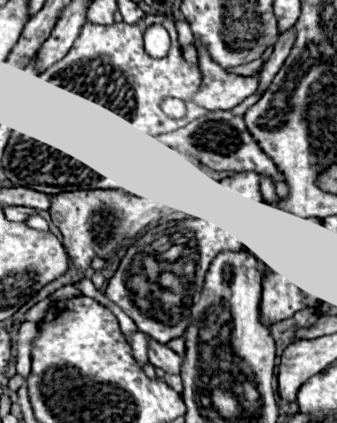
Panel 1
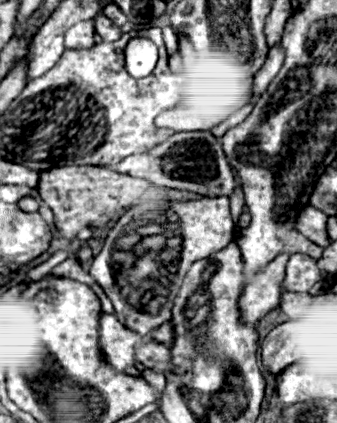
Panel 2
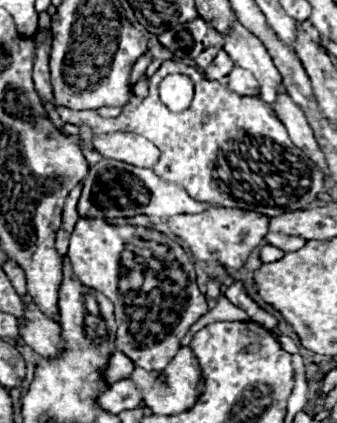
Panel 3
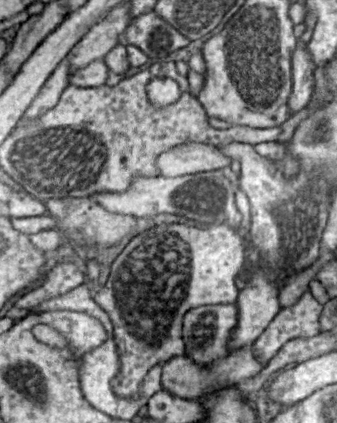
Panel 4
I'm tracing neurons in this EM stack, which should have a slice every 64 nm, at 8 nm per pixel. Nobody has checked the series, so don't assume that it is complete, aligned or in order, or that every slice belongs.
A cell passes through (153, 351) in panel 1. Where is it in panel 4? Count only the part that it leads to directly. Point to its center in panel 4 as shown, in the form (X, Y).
(170, 411)

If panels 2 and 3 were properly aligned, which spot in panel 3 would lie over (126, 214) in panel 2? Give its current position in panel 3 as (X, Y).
(176, 251)

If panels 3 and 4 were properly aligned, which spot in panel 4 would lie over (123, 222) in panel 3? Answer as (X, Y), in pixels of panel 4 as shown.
(191, 231)

